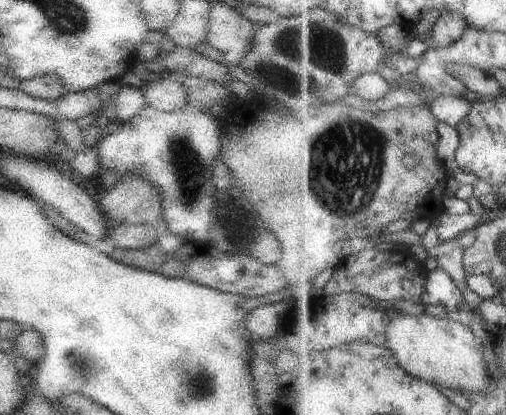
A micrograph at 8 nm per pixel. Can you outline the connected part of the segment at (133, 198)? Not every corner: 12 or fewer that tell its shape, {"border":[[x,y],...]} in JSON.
{"border":[[124,175],[97,200],[107,219],[156,227],[167,255],[187,242],[168,231],[160,191]]}

